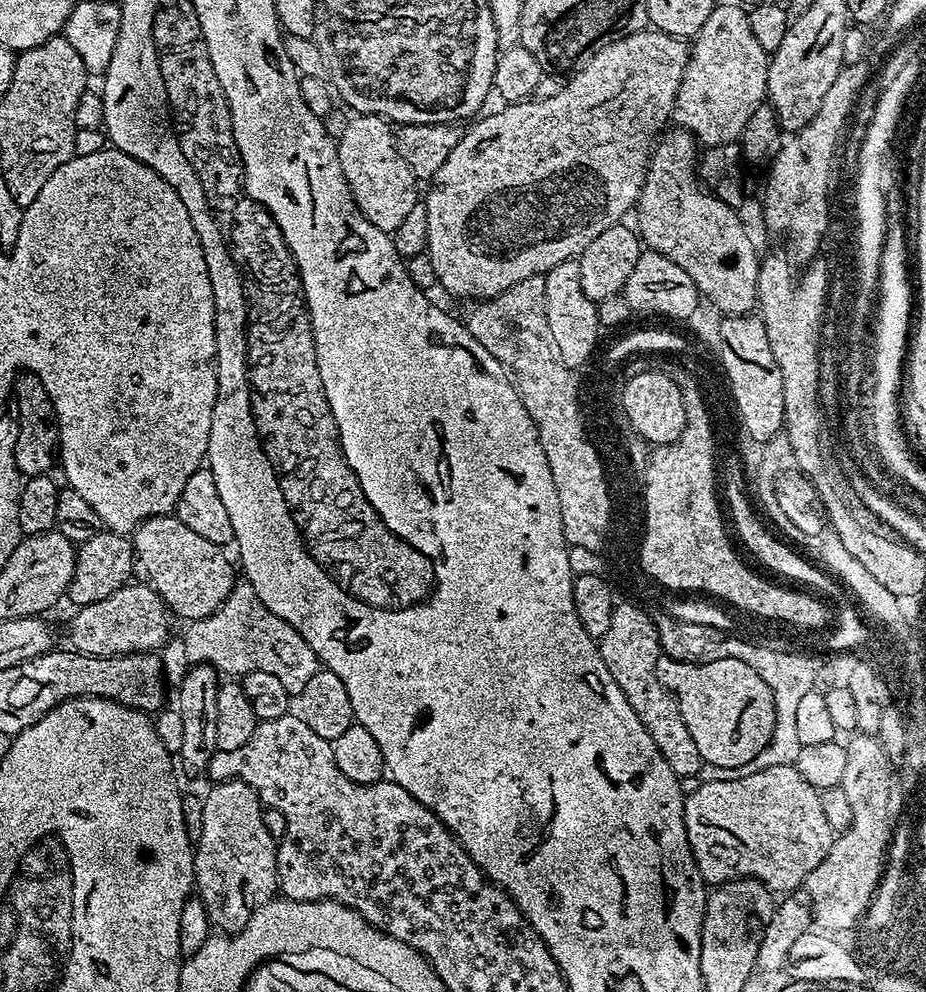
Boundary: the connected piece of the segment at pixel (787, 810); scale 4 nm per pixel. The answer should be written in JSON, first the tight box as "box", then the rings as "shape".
{"box":[683,765,836,894],"shape":[[[795,765],[772,766],[763,769],[752,770],[752,773],[743,773],[738,779],[726,779],[723,782],[717,780],[703,781],[698,784],[698,788],[685,797],[683,820],[686,822],[687,840],[690,842],[691,852],[694,854],[695,864],[699,868],[704,881],[710,886],[719,886],[726,884],[731,880],[739,879],[755,879],[760,880],[773,892],[778,894],[788,894],[792,890],[801,886],[812,875],[813,870],[817,868],[828,857],[829,850],[835,840],[836,833],[828,823],[826,817],[823,816],[822,802],[819,789],[816,789],[800,774],[798,774]]]}

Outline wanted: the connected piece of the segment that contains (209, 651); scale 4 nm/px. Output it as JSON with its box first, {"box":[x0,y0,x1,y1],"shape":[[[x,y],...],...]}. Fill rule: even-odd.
{"box":[184,580,320,696],"shape":[[[245,580],[233,585],[226,602],[214,615],[191,621],[187,628],[184,652],[189,663],[209,664],[228,676],[265,671],[281,680],[290,696],[299,696],[310,678],[320,670],[319,660],[309,643],[289,623],[269,610]]]}

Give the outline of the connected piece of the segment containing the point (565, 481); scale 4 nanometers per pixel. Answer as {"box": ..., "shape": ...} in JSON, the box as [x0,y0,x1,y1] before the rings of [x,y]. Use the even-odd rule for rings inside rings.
{"box":[466,275,607,548],"shape":[[[543,275],[522,278],[502,294],[476,302],[468,312],[466,323],[470,334],[507,372],[509,380],[516,388],[526,414],[536,424],[546,454],[550,462],[550,474],[554,474],[554,486],[558,490],[558,506],[562,510],[564,537],[571,546],[596,548],[604,536],[607,523],[607,496],[600,468],[592,448],[585,444],[580,432],[580,416],[576,416],[576,399],[571,392],[572,376],[564,372],[555,357],[552,345],[552,331],[546,318],[546,282]]]}

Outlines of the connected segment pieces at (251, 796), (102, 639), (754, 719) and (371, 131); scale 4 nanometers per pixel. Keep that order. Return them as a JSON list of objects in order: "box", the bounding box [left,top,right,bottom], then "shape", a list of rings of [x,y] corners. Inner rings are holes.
[{"box":[194,779,278,934],"shape":[[[232,779],[221,780],[213,783],[213,788],[209,790],[204,796],[204,805],[200,808],[200,840],[195,841],[194,844],[194,874],[196,875],[196,882],[194,885],[194,892],[198,899],[202,902],[202,906],[208,915],[208,923],[213,929],[219,930],[224,934],[235,934],[243,930],[246,922],[250,922],[250,918],[258,908],[267,900],[273,899],[278,892],[278,881],[276,879],[276,846],[278,843],[277,837],[270,834],[268,825],[264,821],[264,811],[260,803],[259,795],[251,785],[244,780]]]},{"box":[68,582,170,656],"shape":[[[129,582],[123,588],[114,590],[110,598],[102,598],[93,604],[85,604],[72,620],[68,636],[72,639],[71,647],[86,656],[129,656],[135,652],[156,652],[168,640],[168,616],[170,609],[164,599],[147,582]]]},{"box":[656,654,776,769],"shape":[[[662,654],[658,658],[656,673],[658,682],[662,682],[665,690],[671,692],[680,704],[682,718],[686,718],[686,726],[698,746],[698,754],[702,754],[706,764],[743,769],[744,764],[751,765],[771,742],[776,716],[775,699],[770,686],[746,662],[728,657],[704,664],[684,664]]]},{"box":[336,115,418,234],"shape":[[[353,115],[346,126],[346,134],[336,141],[336,153],[360,215],[374,222],[378,230],[389,234],[396,232],[418,201],[418,181],[398,154],[393,125],[380,116]]]}]

